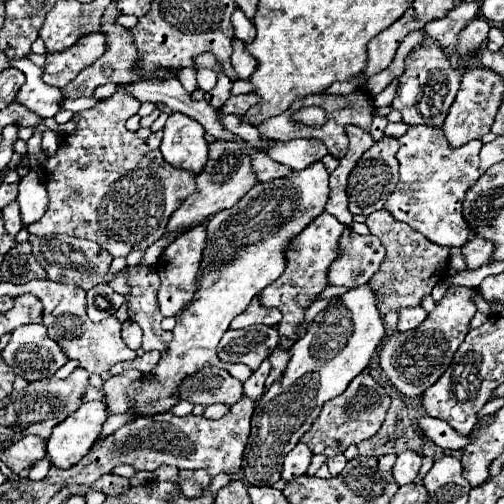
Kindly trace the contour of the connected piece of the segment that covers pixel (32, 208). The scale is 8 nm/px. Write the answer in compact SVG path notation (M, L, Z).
M29 170L29 174L21 178L17 202L21 206L23 224L33 224L45 214L47 190L45 190L45 178L41 176L41 172Z

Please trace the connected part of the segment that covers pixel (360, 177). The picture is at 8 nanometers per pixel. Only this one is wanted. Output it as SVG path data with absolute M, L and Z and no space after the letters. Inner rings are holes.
M383 136L379 142L375 142L363 158L359 158L359 164L351 170L351 176L349 176L349 184L347 184L347 196L349 196L349 210L353 214L365 214L369 216L371 212L375 210L381 210L387 196L393 192L395 184L397 184L397 168L399 168L399 162L395 158L395 152L397 152L399 144L397 144L397 138L391 138L391 136Z

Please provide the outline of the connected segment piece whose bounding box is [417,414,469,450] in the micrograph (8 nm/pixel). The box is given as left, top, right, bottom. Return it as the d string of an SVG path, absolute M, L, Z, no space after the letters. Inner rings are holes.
M423 414L423 416L417 418L417 426L419 426L419 430L421 430L427 438L431 438L431 440L433 440L437 446L441 446L441 448L461 450L461 448L469 442L467 436L459 436L447 422L437 420L437 418L431 418L431 416L427 416L427 414Z

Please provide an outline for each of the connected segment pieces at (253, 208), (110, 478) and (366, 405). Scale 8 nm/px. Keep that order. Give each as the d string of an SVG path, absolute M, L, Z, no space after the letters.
M321 160L311 166L293 172L287 178L257 182L235 206L219 210L207 222L207 246L203 250L203 260L199 268L199 288L195 296L187 302L175 318L179 318L173 328L173 340L169 352L161 356L161 362L153 370L155 382L133 384L129 394L133 398L133 410L149 416L167 412L175 400L175 386L189 374L212 365L227 370L233 377L244 383L251 370L240 363L224 363L217 358L217 344L221 336L229 330L231 320L241 314L253 296L257 296L265 286L275 282L283 268L287 268L287 248L303 228L307 228L323 210L329 196L329 172Z
M105 474L91 488L97 492L103 492L105 496L119 496L119 494L127 492L127 488L131 488L131 482L117 474Z
M359 374L351 380L351 384L341 396L329 400L321 408L319 420L315 420L315 424L303 434L301 442L307 444L313 454L325 454L327 458L343 454L351 444L359 444L371 438L381 428L389 410L389 402L391 398L387 390L373 376Z

